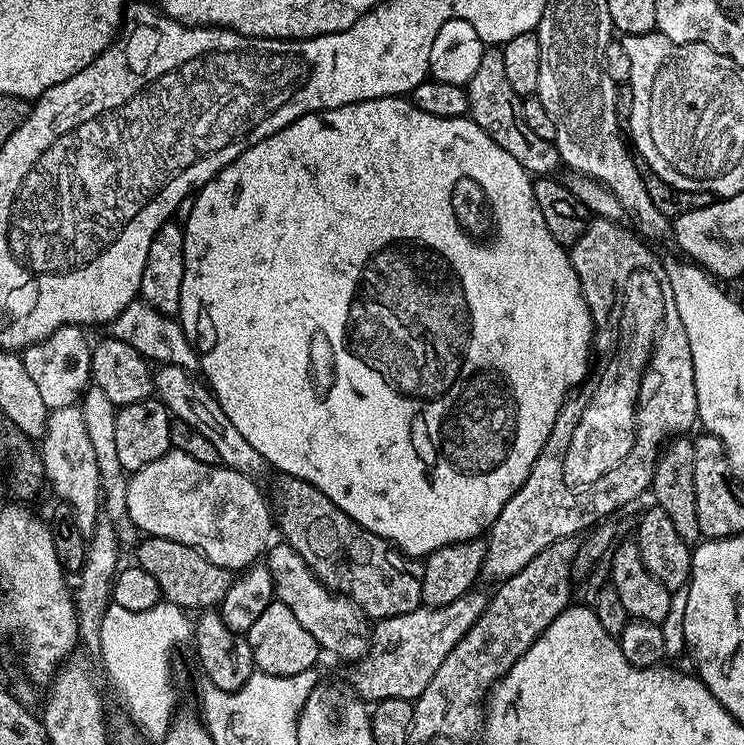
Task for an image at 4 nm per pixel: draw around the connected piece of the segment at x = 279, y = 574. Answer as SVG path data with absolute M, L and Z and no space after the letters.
M283 542L275 544L266 552L266 563L276 591L275 599L290 606L294 618L302 622L302 627L325 653L333 652L334 655L353 662L363 660L368 654L370 643L370 624L364 613L348 597L329 592L326 585L313 574L310 566L306 566L304 559L290 545Z

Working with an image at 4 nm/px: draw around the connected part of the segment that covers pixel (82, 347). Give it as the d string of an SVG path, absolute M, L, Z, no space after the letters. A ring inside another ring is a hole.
M67 324L37 344L23 349L26 374L30 374L38 395L50 410L76 404L89 387L92 379L92 344L84 337L84 332L83 327Z

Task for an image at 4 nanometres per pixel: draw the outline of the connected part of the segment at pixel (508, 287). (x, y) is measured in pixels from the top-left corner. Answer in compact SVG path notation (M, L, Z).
M387 96L347 104L341 108L328 108L325 112L311 112L290 122L290 126L278 130L270 138L262 138L262 142L250 146L234 162L226 165L213 180L206 181L198 189L191 201L193 204L188 212L188 221L183 221L184 273L178 319L188 341L196 350L199 371L204 371L203 379L216 396L220 409L226 414L226 418L230 418L230 422L234 422L234 427L242 433L242 438L246 438L246 442L250 442L250 446L254 446L254 450L262 454L265 465L272 467L273 464L277 473L310 482L318 490L322 490L322 494L326 494L326 498L330 498L330 502L334 502L338 510L354 518L358 526L378 534L406 556L423 558L447 544L474 540L487 533L498 518L502 506L506 506L506 502L510 502L512 495L526 482L538 454L542 454L542 446L546 446L546 438L550 438L550 430L554 430L560 407L569 399L573 389L584 383L590 371L588 351L591 353L594 348L592 315L586 306L586 298L582 294L582 286L572 265L569 249L559 244L554 234L546 230L546 222L542 222L542 210L538 210L538 202L534 202L533 183L530 173L518 166L518 162L510 158L510 154L506 154L506 150L502 150L502 146L498 146L498 142L490 139L470 118L438 118L434 114L426 114L426 110L418 110L412 105L411 99Z

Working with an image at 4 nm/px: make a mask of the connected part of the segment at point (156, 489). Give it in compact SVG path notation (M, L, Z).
M169 450L165 456L158 458L158 462L150 462L150 466L142 466L142 470L131 473L127 482L127 519L144 536L170 538L174 542L182 542L210 558L214 566L222 566L229 570L249 568L265 555L269 547L268 535L274 532L274 512L269 501L268 504L264 501L264 496L256 485L259 483L253 477L220 464L203 464L190 458L190 454Z

